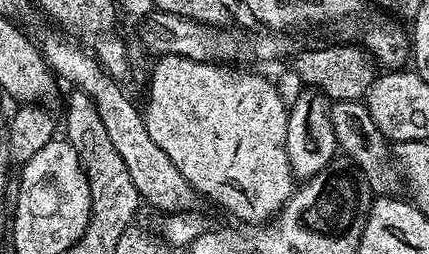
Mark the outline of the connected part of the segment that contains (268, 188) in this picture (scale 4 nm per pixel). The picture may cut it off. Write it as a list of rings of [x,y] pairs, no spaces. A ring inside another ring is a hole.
[[[162,55],[154,63],[157,64],[149,75],[149,100],[146,101],[145,107],[143,103],[143,116],[151,139],[167,153],[175,163],[175,167],[179,169],[179,173],[188,179],[198,196],[206,195],[213,202],[226,207],[237,221],[245,225],[260,225],[272,219],[295,190],[295,176],[287,161],[287,121],[289,120],[287,99],[277,92],[276,85],[267,76],[256,75],[253,71],[236,71],[233,65],[222,65],[220,62],[200,63],[179,55]]]

